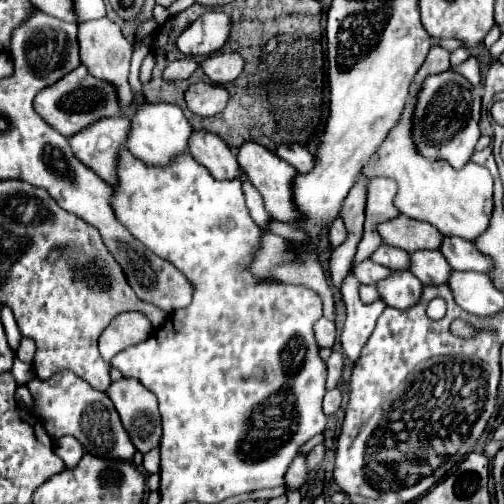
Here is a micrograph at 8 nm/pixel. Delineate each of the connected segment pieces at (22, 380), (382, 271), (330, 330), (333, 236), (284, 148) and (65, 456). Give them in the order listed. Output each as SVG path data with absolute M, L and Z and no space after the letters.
M14 358L12 374L14 374L16 382L18 382L20 386L24 386L24 384L26 384L26 380L30 380L30 378L34 376L34 368L32 368L30 364L24 364L24 362L20 362L18 358Z
M364 260L362 264L354 266L354 276L362 282L362 284L376 284L378 280L386 278L390 274L390 268L380 266L372 260Z
M324 316L314 324L314 334L316 340L320 344L320 348L332 348L334 340L336 340L336 328L332 320L326 320Z
M336 218L328 230L328 240L330 240L330 246L338 246L342 240L346 238L346 228L344 228L344 222L342 218Z
M282 144L274 150L282 160L290 162L298 172L308 172L314 164L314 156L302 144Z
M62 436L56 440L56 454L64 460L66 466L76 466L82 458L82 444L74 436Z

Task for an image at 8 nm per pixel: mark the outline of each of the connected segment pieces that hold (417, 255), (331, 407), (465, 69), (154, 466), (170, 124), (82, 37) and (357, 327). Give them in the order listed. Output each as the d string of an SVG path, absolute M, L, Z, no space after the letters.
M426 250L426 252L410 252L410 272L422 284L436 286L446 284L452 268L438 250Z
M338 388L328 390L328 392L326 392L326 396L324 396L324 414L326 414L326 416L336 414L336 410L340 408L340 402L342 402L340 390L338 390Z
M470 56L468 60L464 60L464 62L458 64L458 66L452 66L450 70L462 74L462 76L464 76L466 80L470 80L470 84L474 84L474 86L480 84L480 68L478 68L478 60L476 60L474 56Z
M154 448L148 454L144 454L144 462L142 464L144 464L146 472L156 474L160 470L160 448Z
M142 102L142 104L136 104L126 148L146 164L168 164L176 154L188 150L190 132L192 132L192 126L188 124L180 106L168 104L168 102L154 102L154 104Z
M108 18L82 22L82 24L78 24L78 46L80 46L80 64L86 66L94 78L114 84L120 104L130 104L132 90L128 84L128 66L130 66L132 44L122 36L120 28L114 22L110 22Z
M352 274L344 280L342 286L342 298L346 304L346 322L340 342L346 356L352 362L356 362L356 358L360 356L360 350L368 342L378 316L387 306L382 300L376 300L372 304L362 304L362 300L358 298L358 286L360 282Z

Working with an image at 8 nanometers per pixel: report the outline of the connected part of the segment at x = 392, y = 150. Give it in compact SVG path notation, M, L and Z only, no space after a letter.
M438 46L430 48L422 68L414 74L414 80L408 92L408 102L402 110L402 116L398 118L398 124L390 130L390 136L386 136L386 140L378 146L378 152L374 154L374 158L366 162L366 166L362 168L362 174L366 178L374 178L374 176L392 178L398 184L394 206L402 214L416 218L416 220L430 222L444 236L460 236L464 240L474 240L488 226L488 220L490 220L490 216L486 214L488 202L490 202L490 212L492 212L492 176L488 168L468 162L462 170L454 170L444 160L426 160L418 152L418 148L414 148L414 140L412 140L414 104L422 88L422 80L426 76L446 72L450 68L448 58L450 58L448 50L438 48Z

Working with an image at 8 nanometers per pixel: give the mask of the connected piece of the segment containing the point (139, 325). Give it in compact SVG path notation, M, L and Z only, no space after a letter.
M140 312L118 314L114 320L110 320L110 324L104 328L98 340L100 354L106 362L110 362L114 354L148 338L150 332L152 332L152 324L144 314Z

